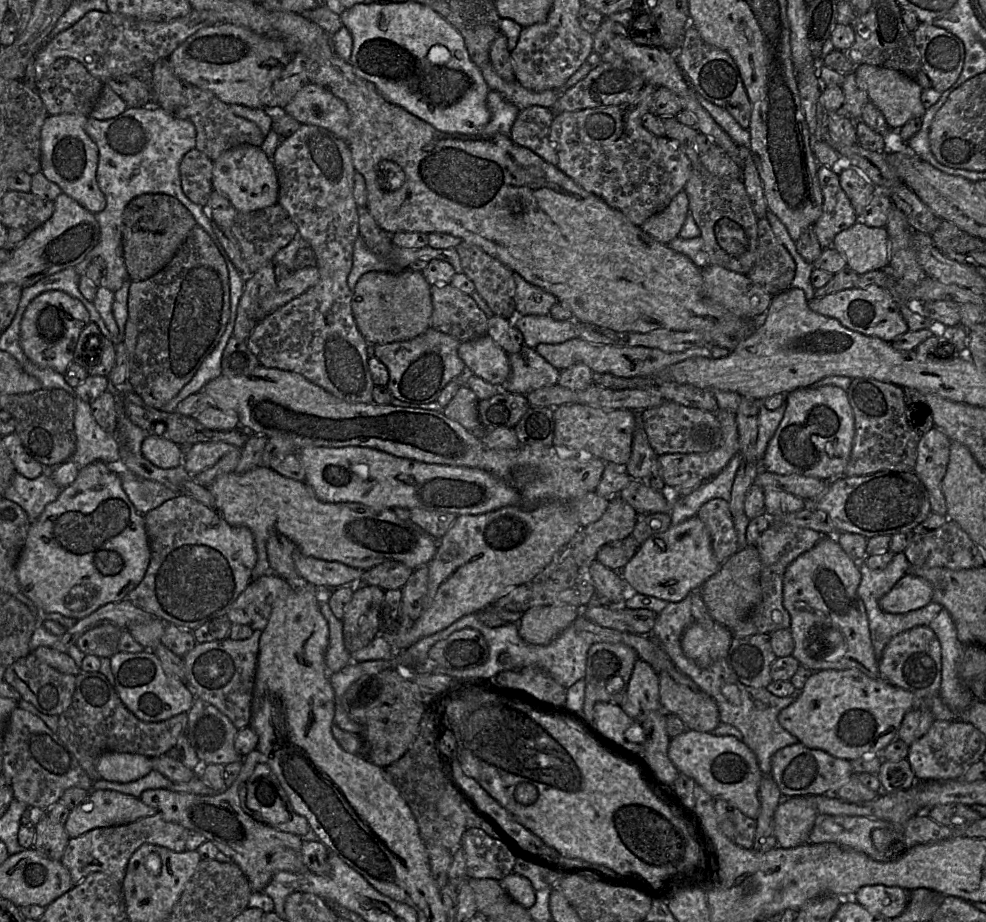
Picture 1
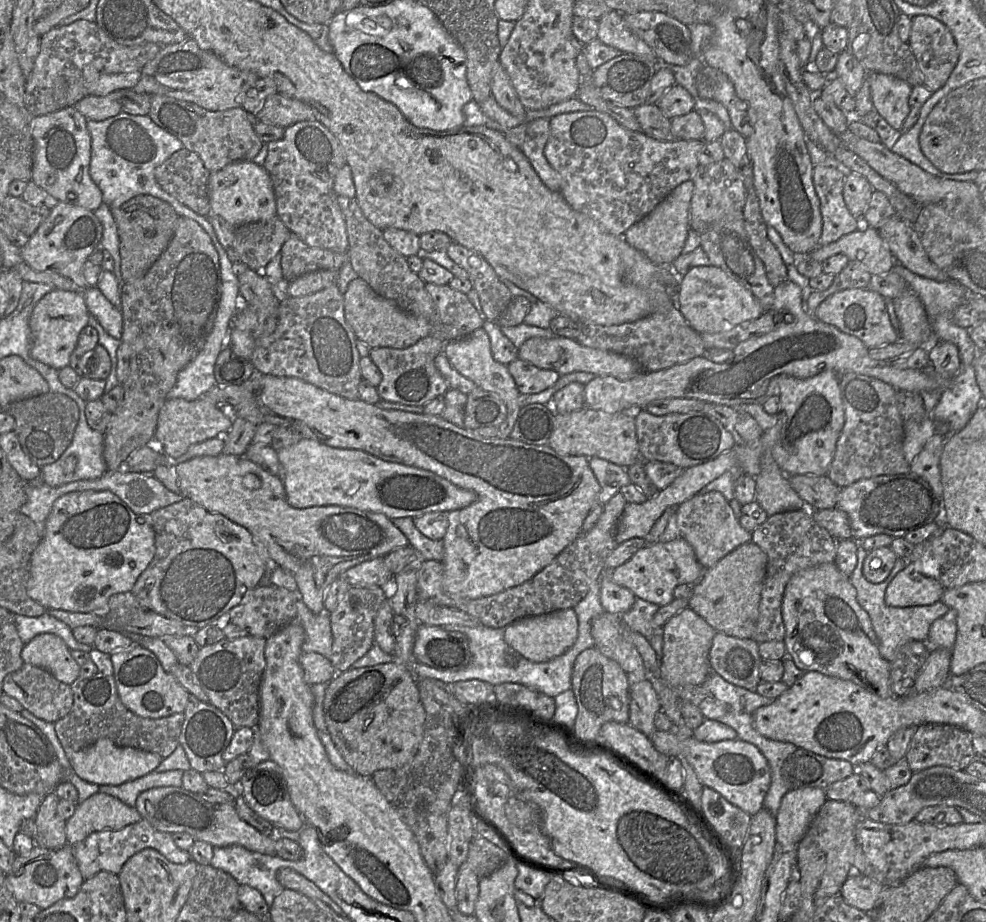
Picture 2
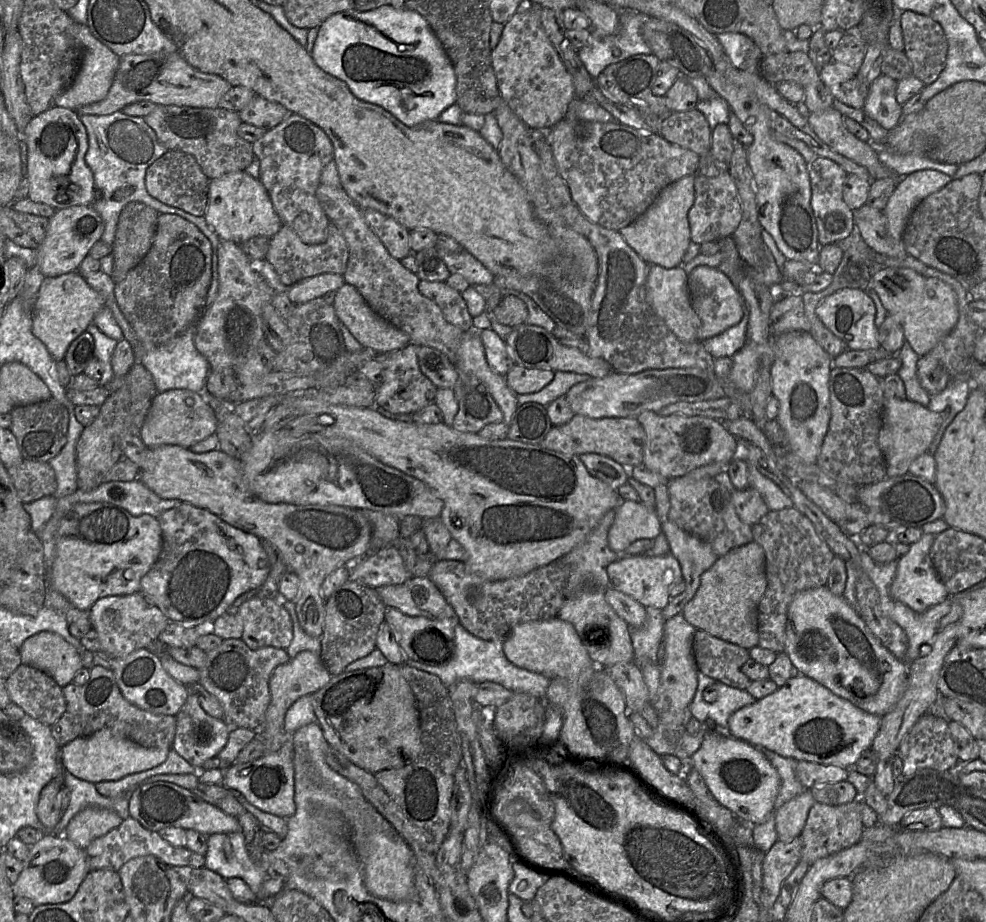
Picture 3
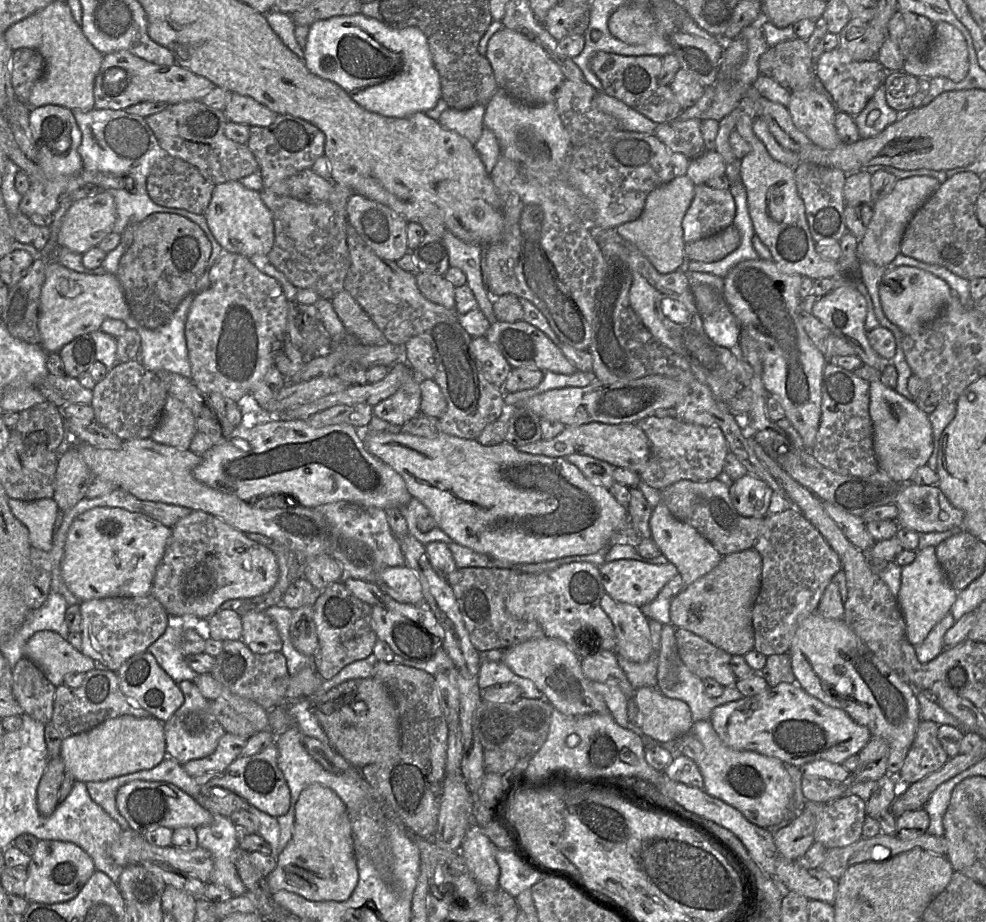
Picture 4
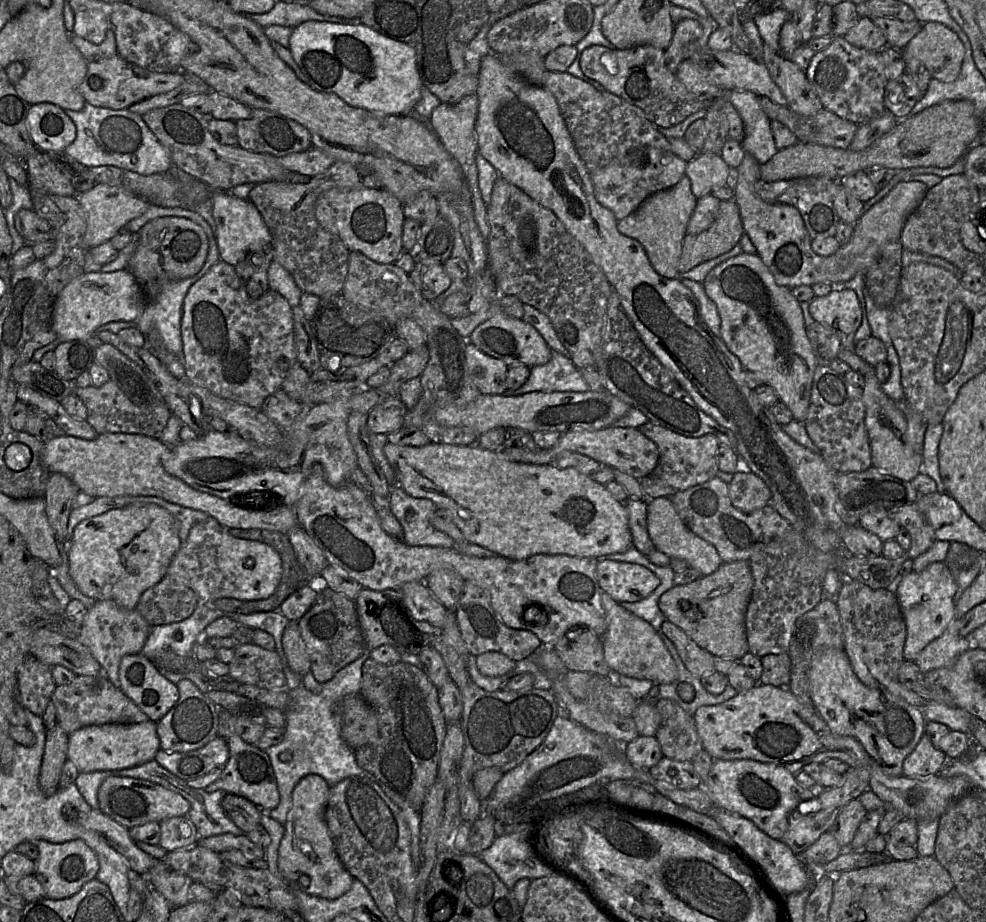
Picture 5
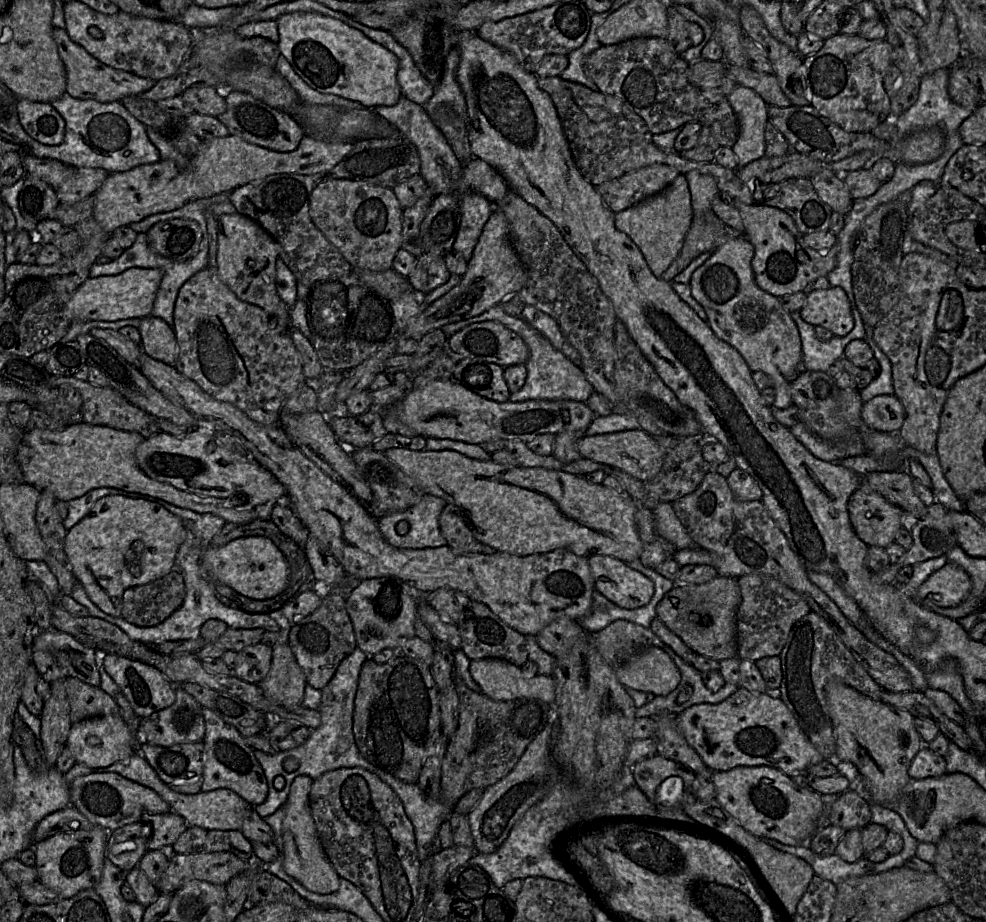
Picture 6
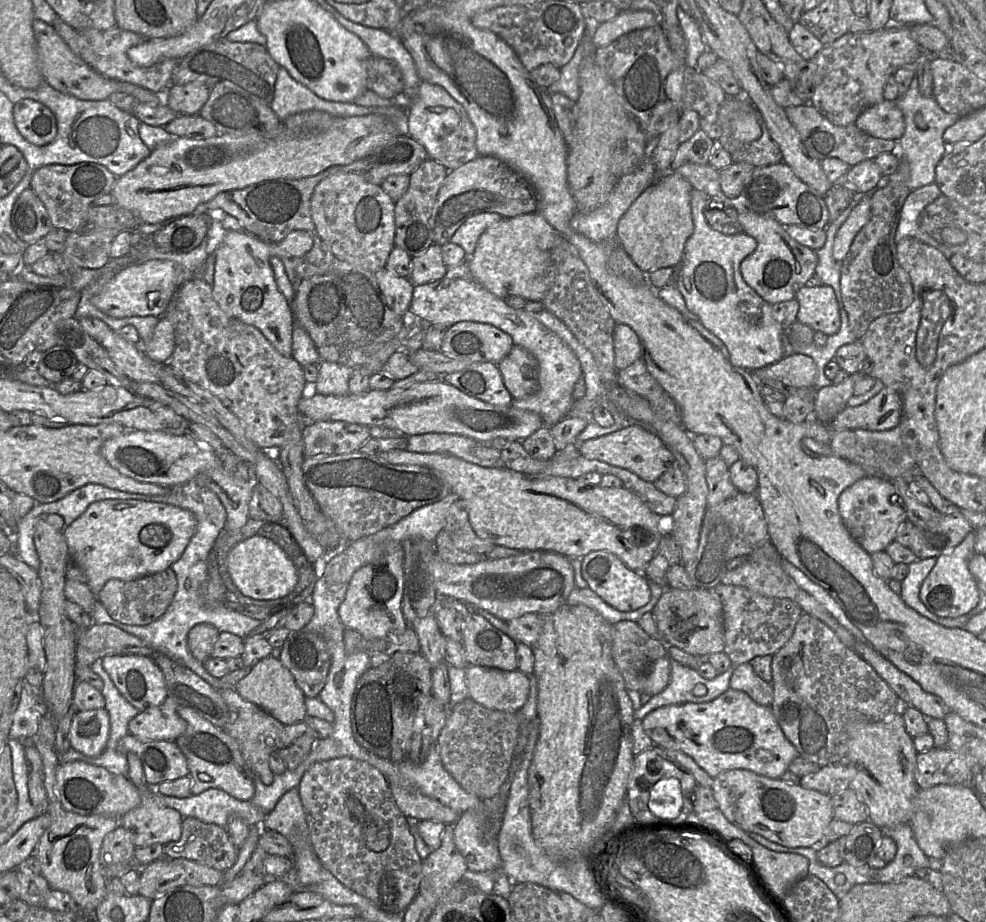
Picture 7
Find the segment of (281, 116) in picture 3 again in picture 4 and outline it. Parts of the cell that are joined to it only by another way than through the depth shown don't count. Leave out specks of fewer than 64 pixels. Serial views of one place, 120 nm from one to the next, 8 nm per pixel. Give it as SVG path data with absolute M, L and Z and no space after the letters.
M236 93L230 94L223 113L228 121L249 127L267 127L278 115L253 98Z

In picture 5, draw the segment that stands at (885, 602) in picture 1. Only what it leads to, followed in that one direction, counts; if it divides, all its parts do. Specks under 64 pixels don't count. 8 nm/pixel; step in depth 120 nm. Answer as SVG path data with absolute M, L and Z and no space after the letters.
M933 562L921 572L902 577L896 597L906 624L904 659L915 661L918 654L946 630L955 618L954 596L958 591L953 571L944 562Z

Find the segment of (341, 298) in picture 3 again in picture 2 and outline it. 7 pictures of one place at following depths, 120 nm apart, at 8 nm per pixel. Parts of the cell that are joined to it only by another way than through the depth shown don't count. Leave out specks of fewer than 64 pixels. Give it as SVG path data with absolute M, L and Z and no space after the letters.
M361 278L349 283L343 297L346 322L357 339L366 343L371 349L378 347L403 349L431 335L432 327L427 319L408 313L393 300L379 296Z

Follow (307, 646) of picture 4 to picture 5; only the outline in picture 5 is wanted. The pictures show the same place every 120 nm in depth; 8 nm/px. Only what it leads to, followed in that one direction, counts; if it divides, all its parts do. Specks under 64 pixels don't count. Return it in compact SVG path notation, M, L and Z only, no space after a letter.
M290 621L285 628L282 647L289 668L303 677L310 671L311 663L297 622Z

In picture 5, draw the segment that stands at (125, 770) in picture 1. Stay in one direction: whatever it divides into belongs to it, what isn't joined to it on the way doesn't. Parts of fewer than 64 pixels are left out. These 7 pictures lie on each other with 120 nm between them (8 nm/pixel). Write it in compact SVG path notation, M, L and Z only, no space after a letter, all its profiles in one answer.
M148 720L138 724L109 723L86 726L71 733L68 740L67 759L74 763L79 773L120 770L154 760L159 750L157 722Z

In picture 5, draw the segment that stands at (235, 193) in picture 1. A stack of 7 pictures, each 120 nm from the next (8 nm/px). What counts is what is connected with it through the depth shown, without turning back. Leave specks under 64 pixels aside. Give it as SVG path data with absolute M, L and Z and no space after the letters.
M213 191L211 204L219 259L235 268L251 298L259 298L269 289L267 272L274 261L273 238L269 229L252 202L235 197L230 191Z

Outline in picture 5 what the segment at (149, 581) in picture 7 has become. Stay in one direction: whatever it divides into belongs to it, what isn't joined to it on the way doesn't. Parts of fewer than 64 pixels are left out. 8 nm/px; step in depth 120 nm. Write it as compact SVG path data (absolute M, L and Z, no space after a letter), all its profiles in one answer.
M165 575L156 585L143 592L135 609L151 626L157 626L188 618L196 606L196 593L190 587L179 584Z

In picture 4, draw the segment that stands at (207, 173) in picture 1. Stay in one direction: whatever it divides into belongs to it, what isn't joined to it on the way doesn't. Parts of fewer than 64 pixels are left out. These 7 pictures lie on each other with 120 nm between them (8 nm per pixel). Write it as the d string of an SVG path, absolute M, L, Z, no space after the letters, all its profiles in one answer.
M169 155L152 166L146 180L147 193L155 204L183 209L196 215L205 214L214 186L200 174L195 166Z

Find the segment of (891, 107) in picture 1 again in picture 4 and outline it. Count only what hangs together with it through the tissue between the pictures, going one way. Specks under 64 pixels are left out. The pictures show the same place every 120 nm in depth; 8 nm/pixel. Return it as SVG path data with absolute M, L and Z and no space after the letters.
M883 83L864 109L853 118L860 138L864 139L882 132L888 125L900 118L900 113L887 104Z

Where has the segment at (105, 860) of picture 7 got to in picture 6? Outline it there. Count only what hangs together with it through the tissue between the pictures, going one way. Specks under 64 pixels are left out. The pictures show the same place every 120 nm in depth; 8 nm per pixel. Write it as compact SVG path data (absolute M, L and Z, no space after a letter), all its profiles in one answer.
M143 822L122 826L109 833L106 844L106 858L123 872L136 868L148 851L147 843L152 827Z

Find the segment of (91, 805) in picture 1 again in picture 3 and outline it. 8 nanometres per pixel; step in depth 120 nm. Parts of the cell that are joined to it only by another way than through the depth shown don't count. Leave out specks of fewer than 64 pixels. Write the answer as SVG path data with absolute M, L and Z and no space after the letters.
M89 806L70 820L64 837L84 850L94 839L117 828L123 821L115 811Z

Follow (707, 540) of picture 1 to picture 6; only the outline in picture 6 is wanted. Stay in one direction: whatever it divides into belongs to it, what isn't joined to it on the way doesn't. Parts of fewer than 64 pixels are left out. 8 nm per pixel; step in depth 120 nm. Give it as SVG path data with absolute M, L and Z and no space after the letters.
M608 555L588 557L594 587L609 601L623 609L636 609L648 604L654 584L623 561Z

